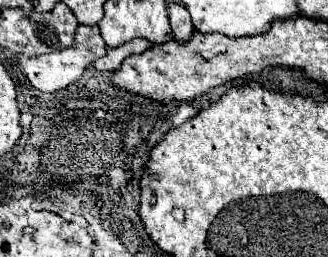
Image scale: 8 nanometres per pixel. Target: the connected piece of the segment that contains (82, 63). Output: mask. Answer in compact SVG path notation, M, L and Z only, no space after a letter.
M79 25L77 29L77 37L75 43L71 45L71 49L65 51L55 51L55 53L45 53L45 55L37 55L37 57L25 57L19 55L17 63L23 67L27 79L31 81L31 85L43 93L55 93L75 81L81 79L83 71L99 57L103 57L103 53L107 51L107 47L103 45L103 39L99 35L97 27L87 27L87 25Z

